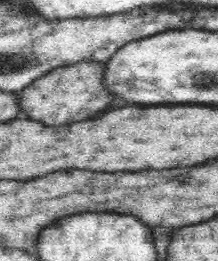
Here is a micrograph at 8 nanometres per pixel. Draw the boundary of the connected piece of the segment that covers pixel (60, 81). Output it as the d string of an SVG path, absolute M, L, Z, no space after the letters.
M86 59L71 67L52 69L19 92L19 109L27 119L41 121L45 125L63 125L89 119L111 103L111 97L103 87L104 71L104 62Z

